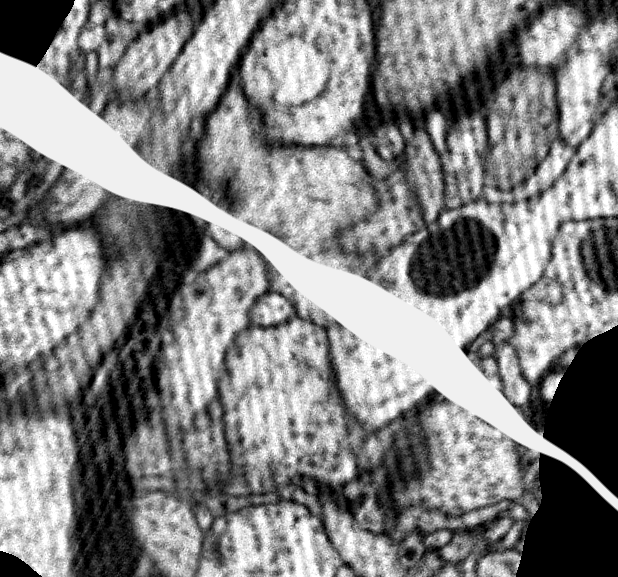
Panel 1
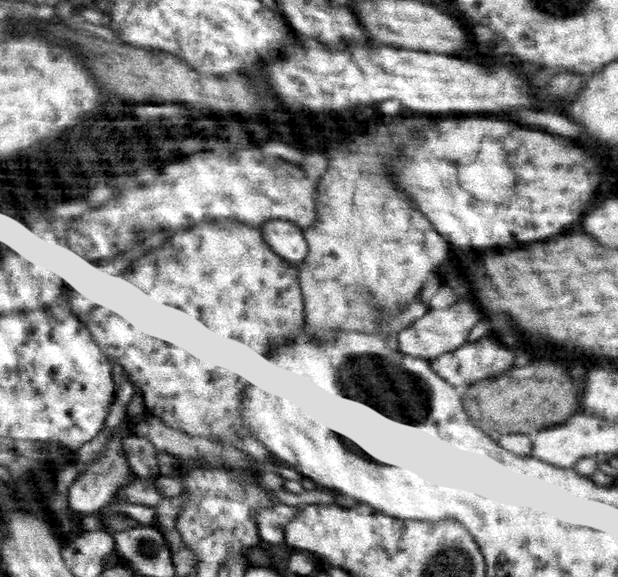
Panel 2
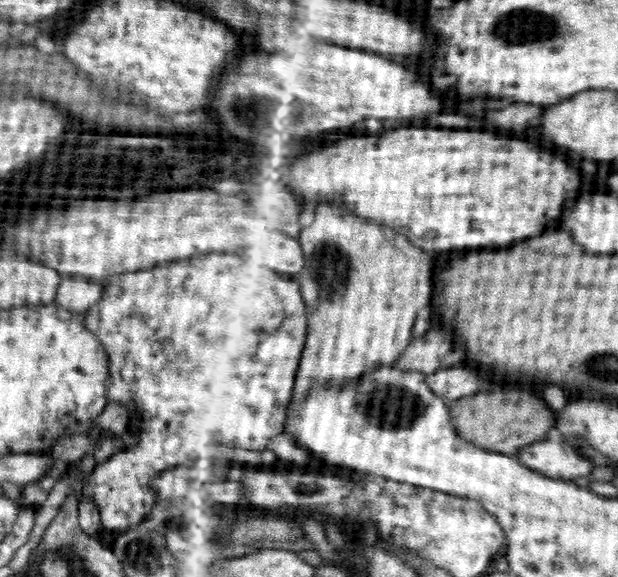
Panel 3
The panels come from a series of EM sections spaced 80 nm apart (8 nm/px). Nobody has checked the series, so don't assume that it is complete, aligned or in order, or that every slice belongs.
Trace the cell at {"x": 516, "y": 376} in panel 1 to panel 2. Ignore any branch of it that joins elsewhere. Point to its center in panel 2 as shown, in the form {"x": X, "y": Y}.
{"x": 271, "y": 522}

